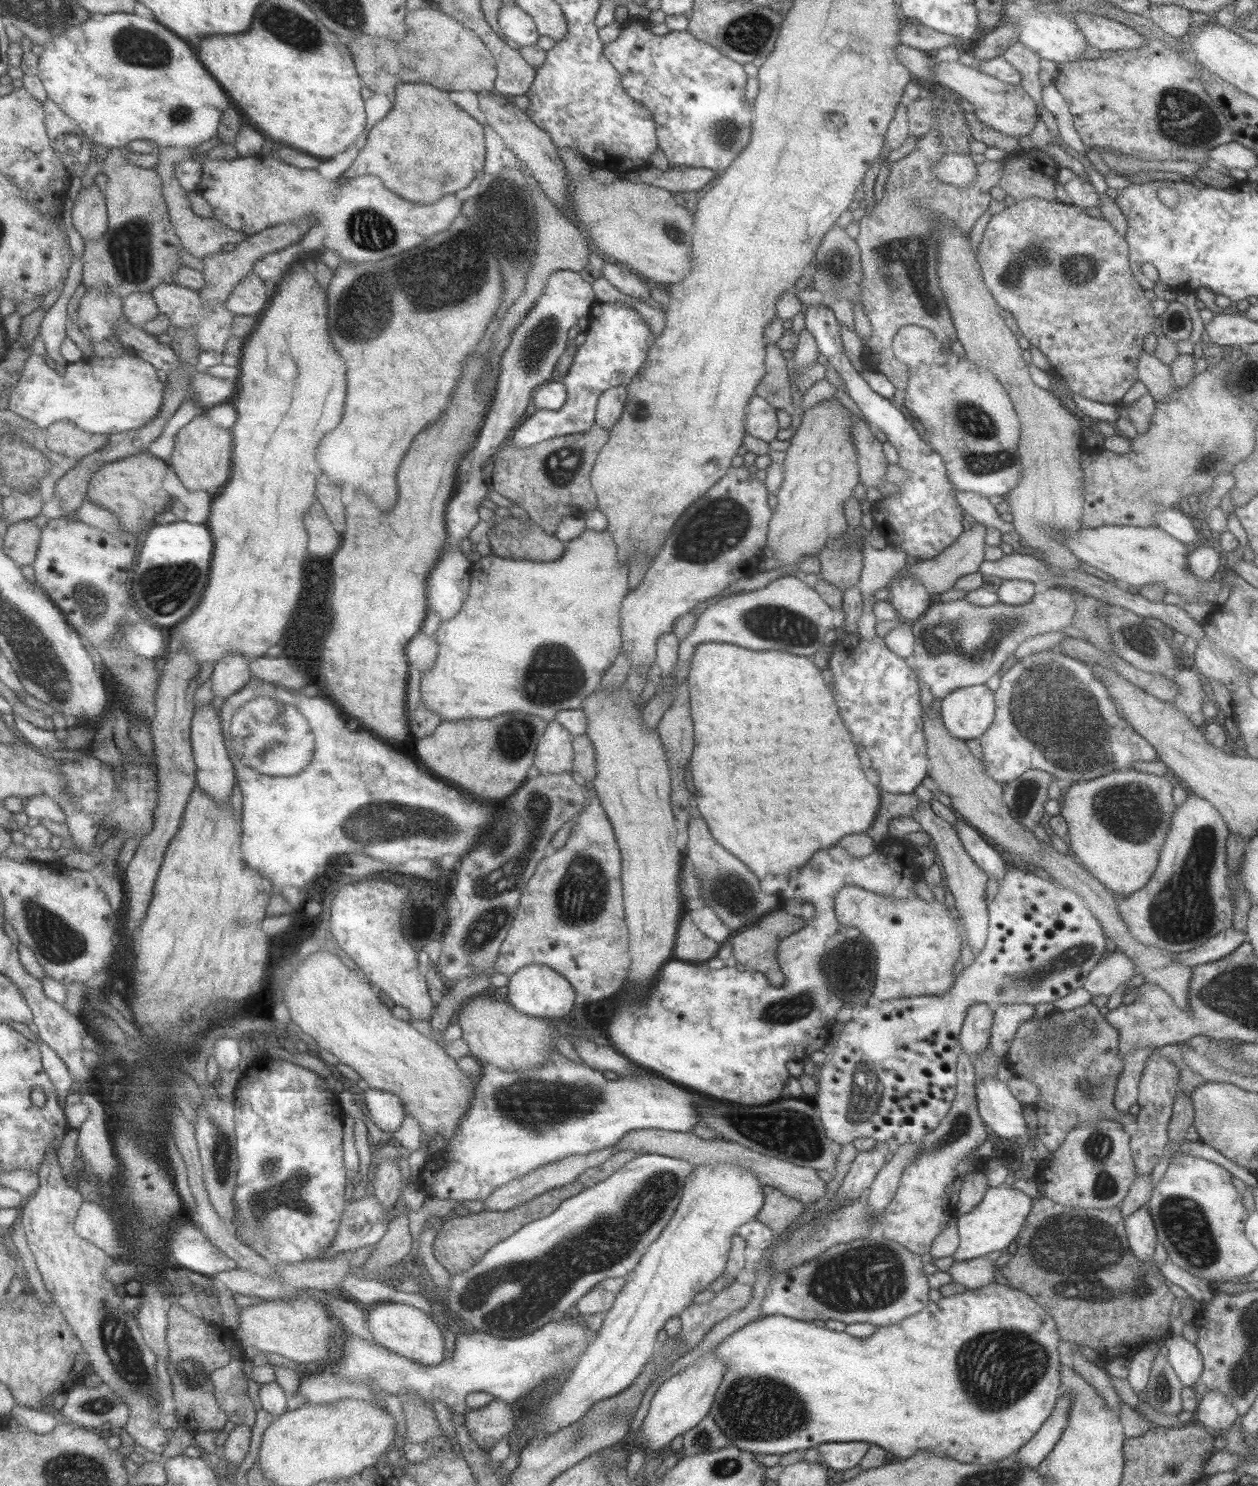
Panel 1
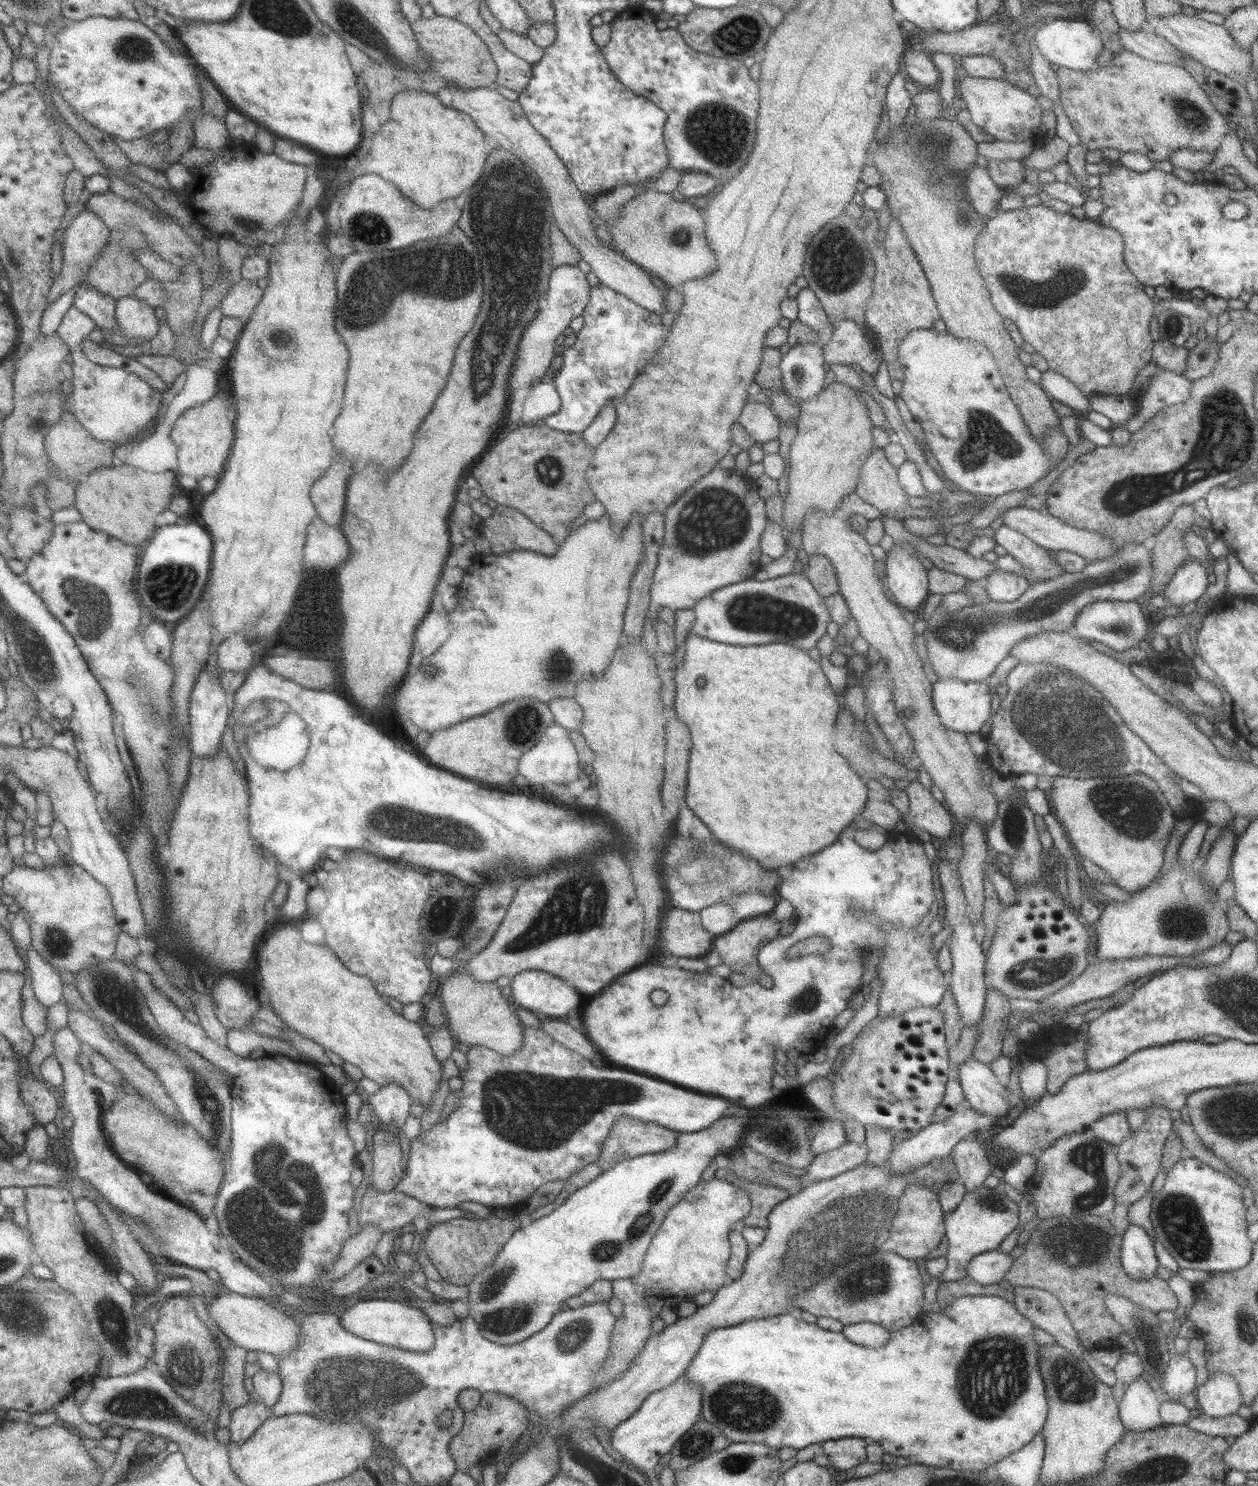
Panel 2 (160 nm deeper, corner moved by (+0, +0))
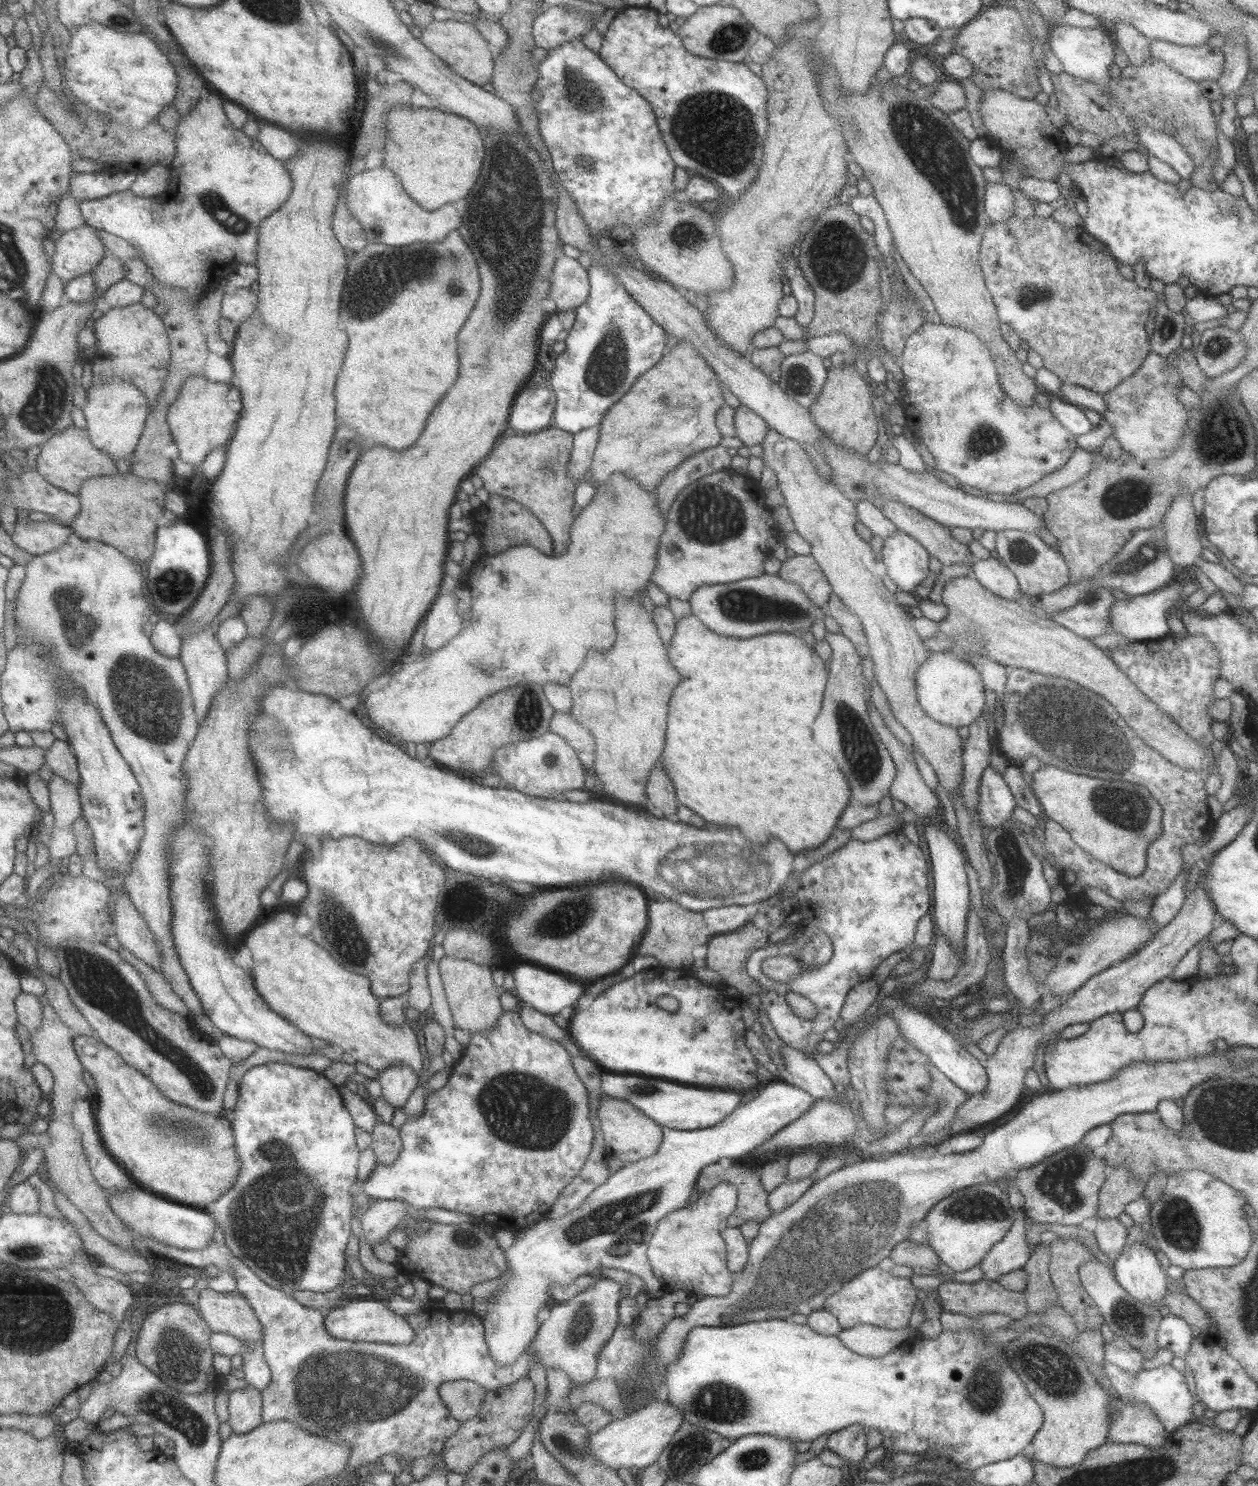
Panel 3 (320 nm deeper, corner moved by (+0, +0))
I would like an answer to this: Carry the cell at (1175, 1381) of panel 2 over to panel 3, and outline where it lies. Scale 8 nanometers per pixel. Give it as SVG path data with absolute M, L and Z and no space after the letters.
M1104 1363L1103 1368L1113 1394L1119 1397L1123 1396L1128 1402L1146 1404L1152 1414L1156 1416L1156 1419L1163 1425L1163 1430L1167 1435L1194 1420L1191 1405L1195 1399L1189 1394L1184 1375L1171 1367L1170 1363L1147 1370L1141 1369L1134 1375L1130 1375L1112 1363Z

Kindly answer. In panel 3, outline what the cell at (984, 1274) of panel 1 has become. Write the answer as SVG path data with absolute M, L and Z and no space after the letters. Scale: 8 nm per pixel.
M1015 1211L1006 1235L987 1252L978 1265L984 1273L983 1278L996 1280L1003 1273L1022 1268L1030 1257L1029 1246L1025 1239L1024 1212Z

